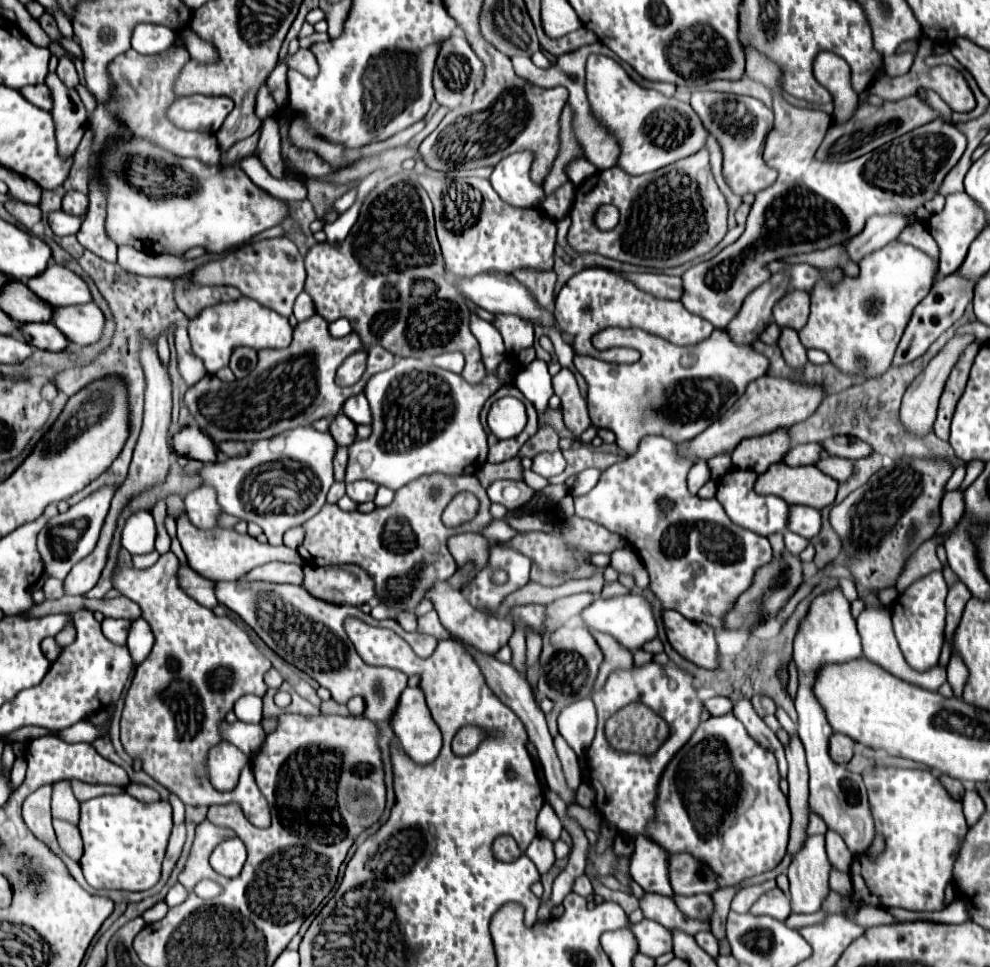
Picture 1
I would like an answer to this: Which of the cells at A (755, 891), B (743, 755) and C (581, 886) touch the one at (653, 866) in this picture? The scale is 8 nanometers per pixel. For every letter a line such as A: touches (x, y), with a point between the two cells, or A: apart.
A: apart
B: touches (659, 844)
C: apart

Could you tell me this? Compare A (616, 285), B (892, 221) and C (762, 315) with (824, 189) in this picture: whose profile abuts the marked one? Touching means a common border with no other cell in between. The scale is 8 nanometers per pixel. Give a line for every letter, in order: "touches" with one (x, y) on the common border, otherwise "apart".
A: touches (696, 314)
B: touches (880, 215)
C: touches (745, 298)

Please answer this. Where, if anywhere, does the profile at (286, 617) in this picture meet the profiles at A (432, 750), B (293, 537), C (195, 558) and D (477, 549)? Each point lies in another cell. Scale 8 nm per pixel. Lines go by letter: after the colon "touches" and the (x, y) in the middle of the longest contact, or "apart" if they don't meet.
A: touches (398, 704)
B: apart
C: touches (229, 580)
D: apart

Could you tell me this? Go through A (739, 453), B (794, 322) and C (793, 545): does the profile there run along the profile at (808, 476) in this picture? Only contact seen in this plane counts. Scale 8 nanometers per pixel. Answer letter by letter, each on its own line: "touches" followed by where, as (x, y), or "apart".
A: touches (770, 466)
B: apart
C: apart

